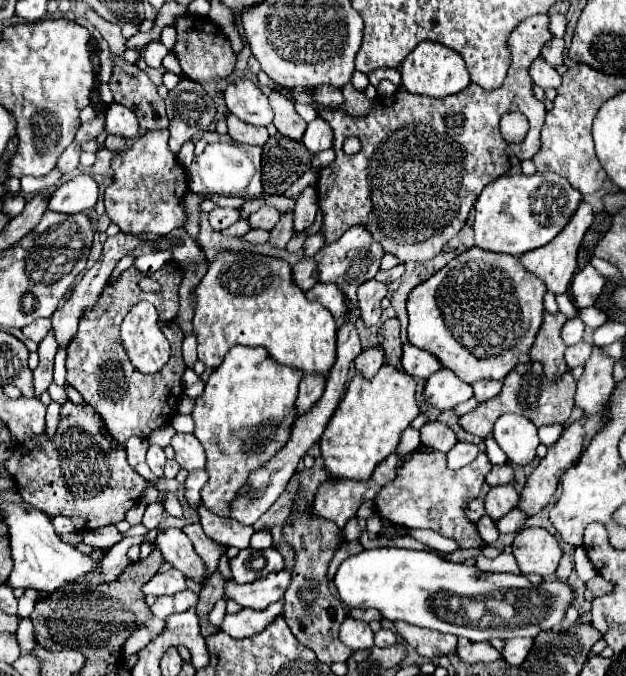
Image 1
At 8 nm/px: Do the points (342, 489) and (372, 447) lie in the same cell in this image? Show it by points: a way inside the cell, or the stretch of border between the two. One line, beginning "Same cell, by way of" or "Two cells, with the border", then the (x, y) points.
Two cells, with the border (328, 479), (368, 480), (373, 475), (376, 467), (385, 461), (385, 458), (396, 453)

